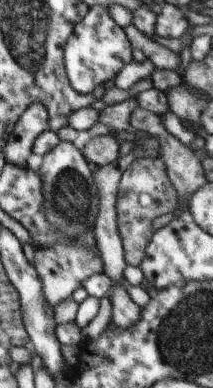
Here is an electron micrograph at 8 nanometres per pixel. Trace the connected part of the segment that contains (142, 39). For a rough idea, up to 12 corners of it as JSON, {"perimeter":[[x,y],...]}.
{"perimeter":[[133,22],[124,31],[154,67],[176,71],[181,57],[145,36]]}

